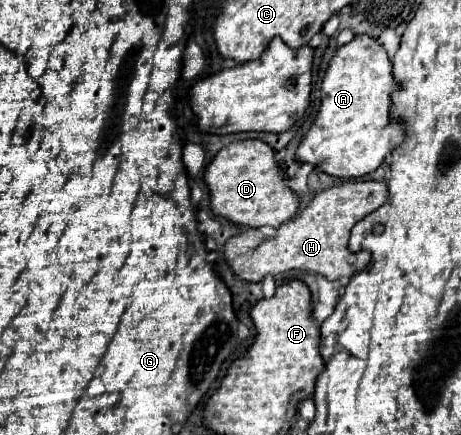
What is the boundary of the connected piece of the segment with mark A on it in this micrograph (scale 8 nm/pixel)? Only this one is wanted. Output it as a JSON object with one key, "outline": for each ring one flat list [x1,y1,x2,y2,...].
{"outline":[[357,35,351,43,339,47,321,85,319,115,301,141,297,159,301,163,313,163,341,179,375,171,385,155,405,137,403,121,391,119,391,93,397,89,399,83,391,73,389,55,377,39]]}

